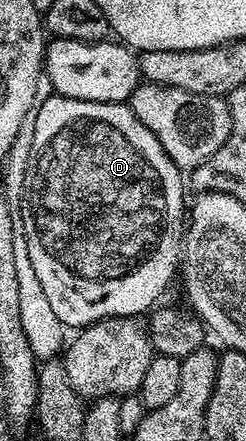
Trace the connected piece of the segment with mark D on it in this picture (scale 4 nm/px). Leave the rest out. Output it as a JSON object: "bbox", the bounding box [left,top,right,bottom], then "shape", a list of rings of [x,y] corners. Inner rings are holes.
{"bbox":[19,93,187,328],"shape":[[[54,93],[52,97],[53,98],[47,99],[45,103],[42,101],[40,105],[36,107],[35,113],[31,118],[31,126],[33,122],[33,139],[29,142],[29,163],[25,166],[25,191],[21,194],[21,210],[19,206],[19,229],[25,234],[25,239],[27,240],[27,252],[31,256],[31,268],[35,268],[35,276],[39,276],[39,285],[43,287],[43,296],[47,296],[47,300],[51,303],[51,308],[54,310],[55,316],[59,316],[59,320],[66,328],[73,328],[73,326],[77,326],[76,328],[84,328],[104,318],[131,318],[134,316],[141,316],[144,310],[146,310],[146,312],[152,311],[154,307],[158,305],[157,297],[168,288],[169,281],[171,281],[172,278],[174,281],[175,275],[179,270],[181,243],[183,241],[183,219],[187,214],[185,186],[181,183],[181,178],[183,178],[182,171],[178,170],[177,165],[171,160],[171,156],[167,156],[167,152],[163,152],[163,144],[160,140],[158,140],[146,126],[139,124],[135,112],[131,112],[131,108],[128,104],[124,102],[80,102],[74,98],[64,98],[62,94],[59,93]]]}

